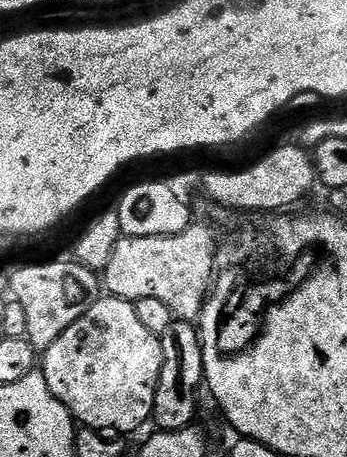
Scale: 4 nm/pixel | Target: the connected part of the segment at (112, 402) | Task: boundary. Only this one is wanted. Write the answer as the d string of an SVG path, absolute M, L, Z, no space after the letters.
M100 297L92 308L78 321L74 321L72 325L52 345L47 352L42 355L42 382L48 388L48 394L53 399L57 399L62 405L66 405L66 409L72 414L77 424L83 425L85 428L99 431L101 433L124 433L120 431L136 431L144 422L152 419L152 410L156 404L156 390L158 389L158 377L162 373L162 345L160 344L161 336L150 333L150 329L146 329L146 325L142 325L142 321L138 318L136 312L136 304L130 299L114 299L111 297Z

